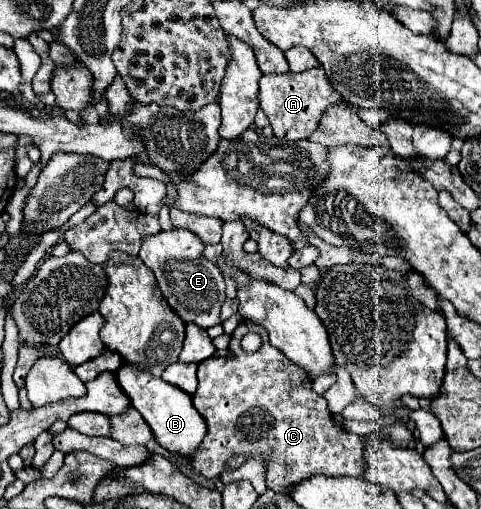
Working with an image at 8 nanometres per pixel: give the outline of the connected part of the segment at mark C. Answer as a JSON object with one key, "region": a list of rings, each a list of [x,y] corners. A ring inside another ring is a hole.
{"region":[[[242,321],[232,333],[228,351],[230,357],[198,363],[198,389],[192,403],[206,421],[206,435],[190,457],[196,471],[214,479],[230,457],[244,453],[248,457],[266,455],[266,485],[278,493],[290,493],[292,485],[310,475],[362,477],[362,437],[334,425],[326,399],[314,393],[310,377],[270,345],[260,325]],[[250,331],[262,337],[262,347],[256,353],[246,353],[240,347],[242,337]]]}

